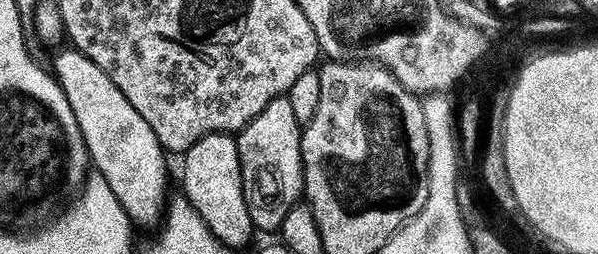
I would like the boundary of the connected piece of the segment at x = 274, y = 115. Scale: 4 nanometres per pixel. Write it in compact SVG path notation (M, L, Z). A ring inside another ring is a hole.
M285 96L269 100L269 104L253 116L250 124L238 131L235 143L239 153L245 208L249 208L249 220L256 231L278 231L289 208L304 197L300 133L301 123L297 116L293 116L293 107Z

